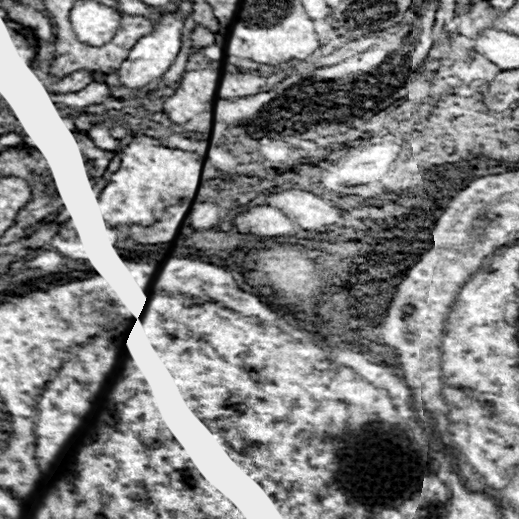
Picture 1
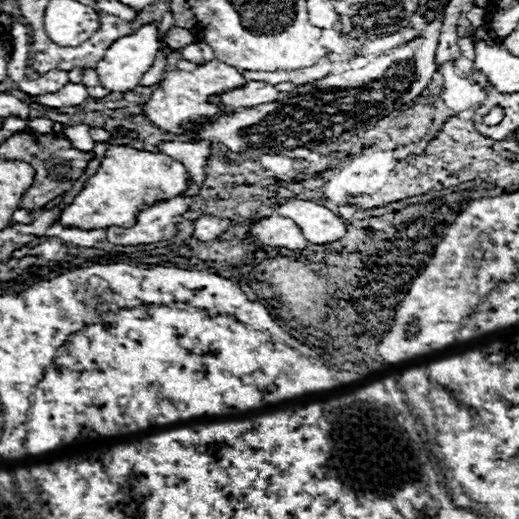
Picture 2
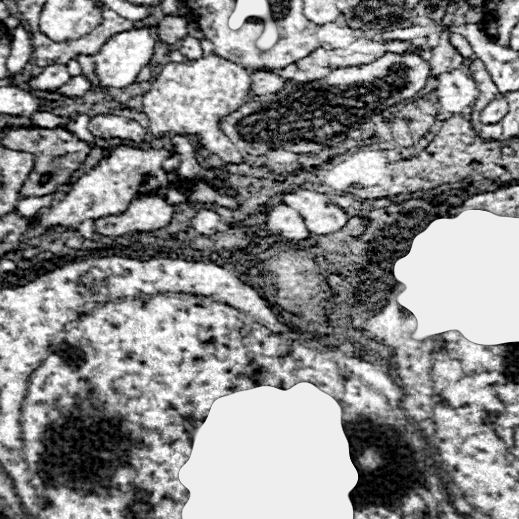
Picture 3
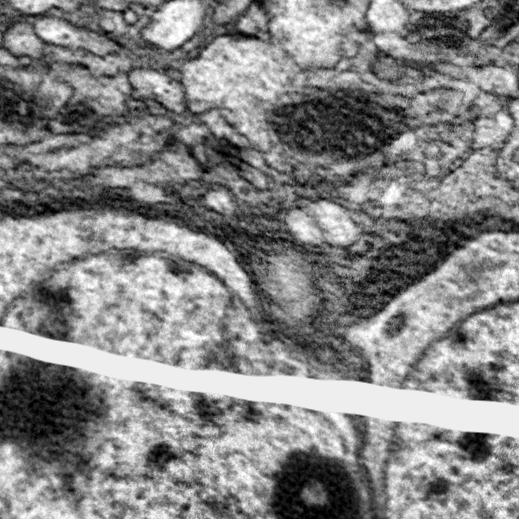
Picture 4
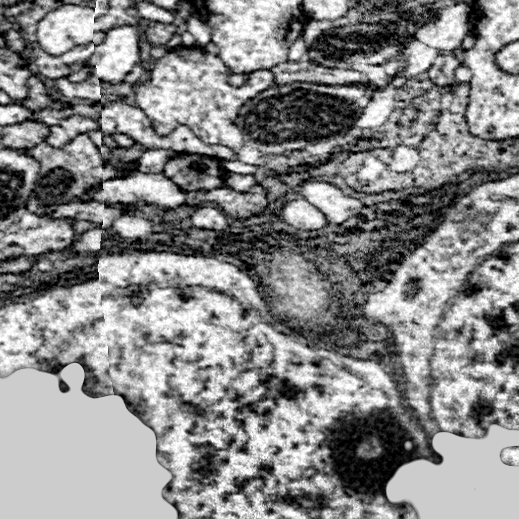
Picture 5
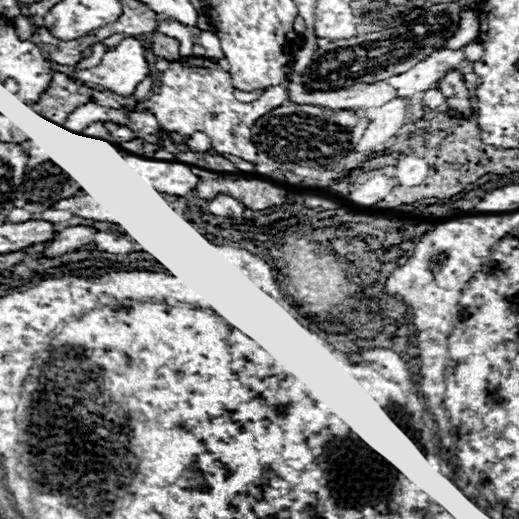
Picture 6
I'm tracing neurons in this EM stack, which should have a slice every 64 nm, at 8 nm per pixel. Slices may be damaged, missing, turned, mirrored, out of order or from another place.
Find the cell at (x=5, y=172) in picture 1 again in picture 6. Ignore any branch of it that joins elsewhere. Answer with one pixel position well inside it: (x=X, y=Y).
(x=55, y=172)

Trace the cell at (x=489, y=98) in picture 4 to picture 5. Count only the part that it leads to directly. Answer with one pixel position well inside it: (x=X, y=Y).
(x=442, y=73)

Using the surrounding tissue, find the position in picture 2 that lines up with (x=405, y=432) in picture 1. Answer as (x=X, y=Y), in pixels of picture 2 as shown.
(x=395, y=417)

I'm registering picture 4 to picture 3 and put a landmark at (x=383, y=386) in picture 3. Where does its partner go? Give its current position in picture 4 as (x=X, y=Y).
(x=345, y=429)

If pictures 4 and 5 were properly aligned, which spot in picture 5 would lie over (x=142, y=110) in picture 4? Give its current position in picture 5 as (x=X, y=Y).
(x=110, y=145)

